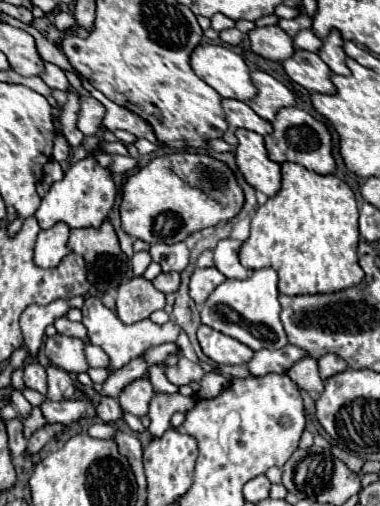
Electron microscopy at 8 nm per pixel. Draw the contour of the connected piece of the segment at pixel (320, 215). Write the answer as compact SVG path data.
M295 162L281 164L281 190L257 208L251 218L251 234L243 242L239 260L245 268L273 268L279 276L279 292L287 296L297 294L323 294L355 286L363 280L363 270L357 264L357 204L351 188L333 174L317 174Z

